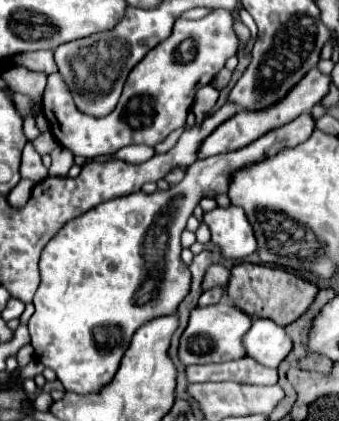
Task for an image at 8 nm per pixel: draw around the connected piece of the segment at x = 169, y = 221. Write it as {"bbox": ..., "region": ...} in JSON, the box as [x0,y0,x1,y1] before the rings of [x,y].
{"bbox":[28,114,316,394],"region":[[[300,114],[296,120],[286,124],[284,128],[276,128],[274,132],[268,132],[268,136],[262,136],[262,140],[256,140],[254,144],[248,144],[242,150],[210,156],[206,160],[196,160],[188,166],[186,176],[180,184],[170,186],[168,190],[156,190],[152,194],[144,194],[142,190],[108,200],[90,212],[70,220],[44,248],[40,258],[40,288],[34,296],[36,312],[28,322],[32,348],[38,360],[52,368],[62,382],[64,390],[76,392],[76,394],[94,394],[100,392],[106,384],[112,382],[120,360],[130,344],[130,338],[134,336],[134,330],[142,326],[142,322],[150,322],[158,316],[166,316],[170,312],[176,312],[178,304],[186,298],[190,292],[190,270],[180,260],[180,234],[186,226],[186,220],[192,216],[194,208],[198,206],[198,200],[204,196],[214,196],[218,192],[226,192],[230,172],[244,168],[246,164],[252,164],[252,160],[262,160],[266,156],[272,156],[278,152],[278,148],[302,144],[310,138],[310,134],[316,128],[316,120],[312,114]]]}

